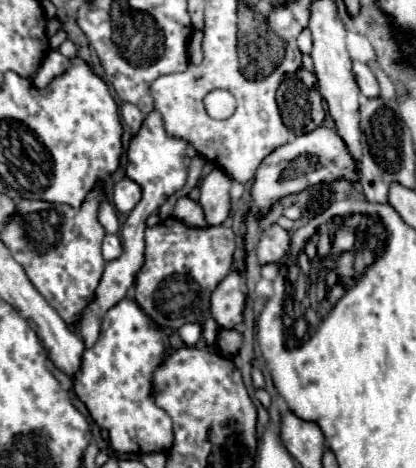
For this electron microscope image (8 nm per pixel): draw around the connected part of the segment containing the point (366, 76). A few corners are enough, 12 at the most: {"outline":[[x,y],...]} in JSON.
{"outline":[[354,61],[354,77],[366,97],[378,97],[378,81],[366,63]]}

